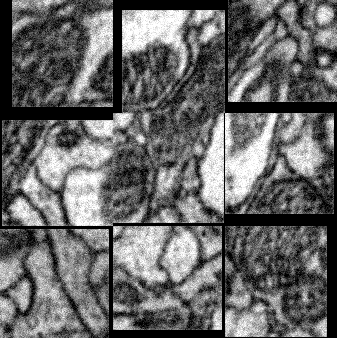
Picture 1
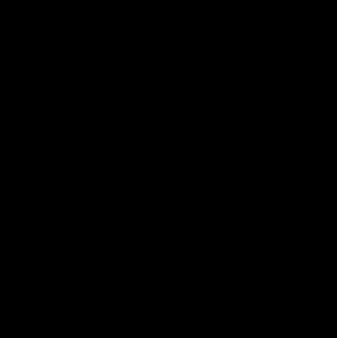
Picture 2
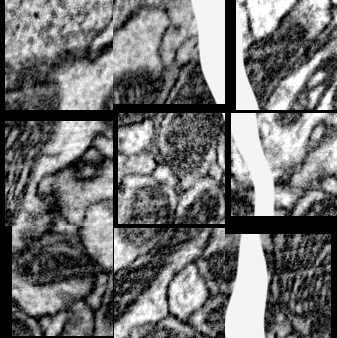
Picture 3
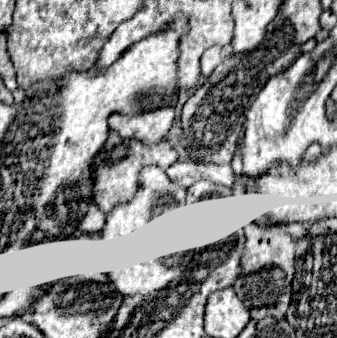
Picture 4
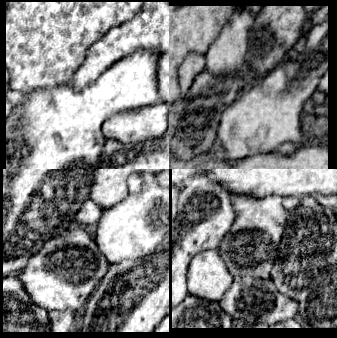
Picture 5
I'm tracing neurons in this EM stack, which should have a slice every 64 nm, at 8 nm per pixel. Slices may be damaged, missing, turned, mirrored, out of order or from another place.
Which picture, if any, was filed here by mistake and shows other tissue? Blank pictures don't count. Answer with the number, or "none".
none

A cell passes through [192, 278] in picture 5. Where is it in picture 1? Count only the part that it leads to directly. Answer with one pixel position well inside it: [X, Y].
[182, 256]

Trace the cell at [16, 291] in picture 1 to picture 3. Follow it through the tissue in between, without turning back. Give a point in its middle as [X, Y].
[52, 326]

